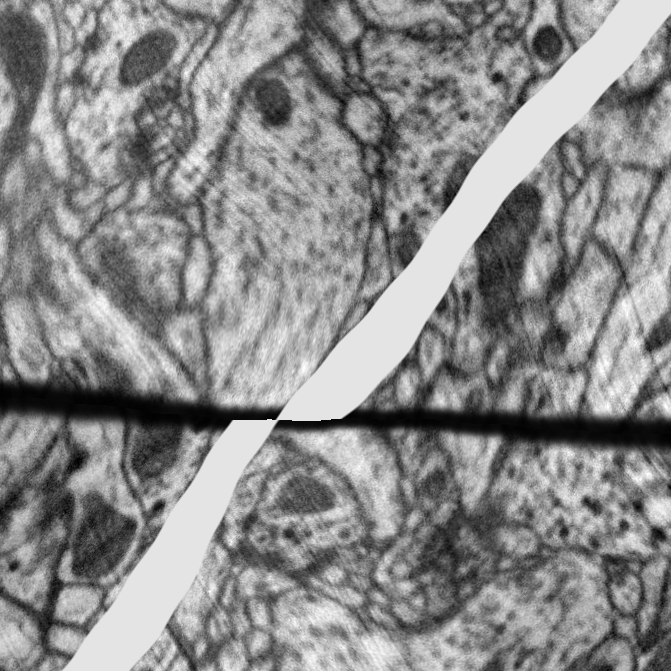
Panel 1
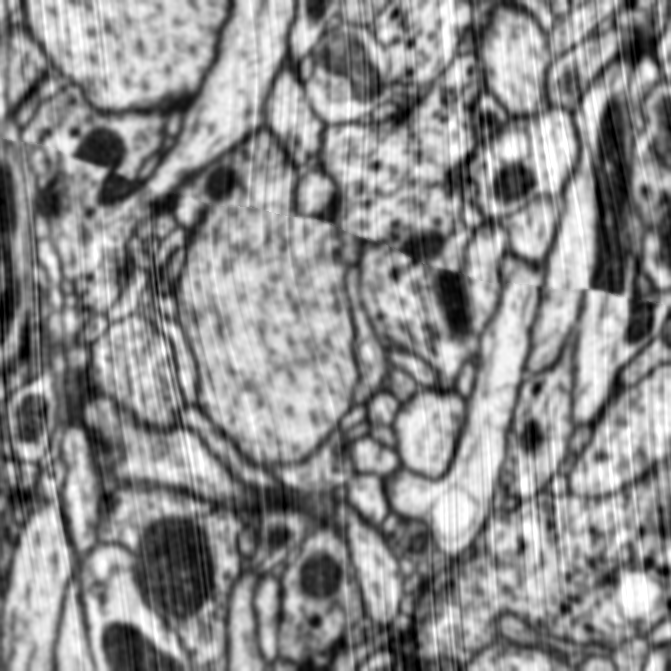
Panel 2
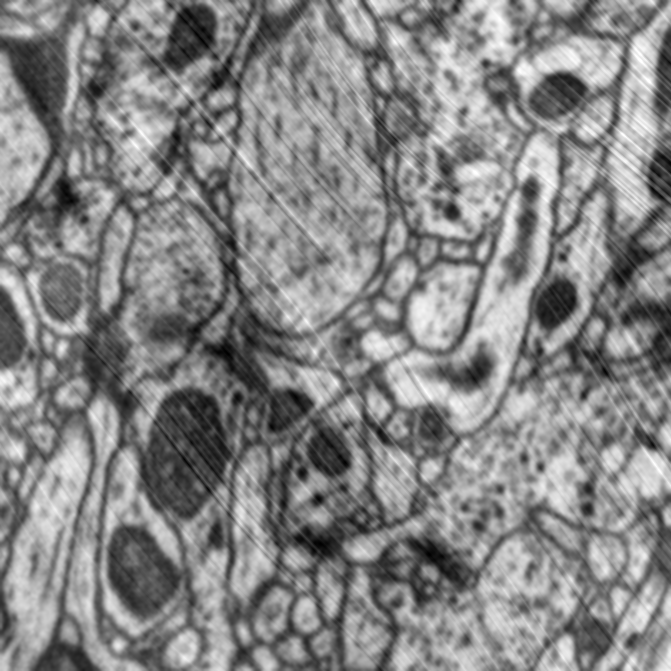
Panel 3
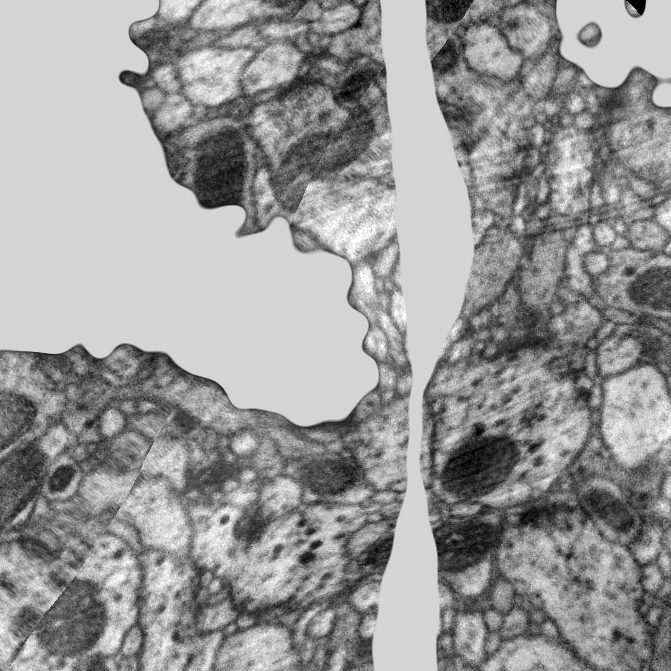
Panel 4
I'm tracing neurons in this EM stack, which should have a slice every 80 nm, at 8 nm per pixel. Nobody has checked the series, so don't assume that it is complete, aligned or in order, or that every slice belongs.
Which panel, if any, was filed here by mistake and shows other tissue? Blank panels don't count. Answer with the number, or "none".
4

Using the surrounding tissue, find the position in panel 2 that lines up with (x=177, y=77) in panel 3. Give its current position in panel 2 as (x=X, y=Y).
(x=129, y=200)

